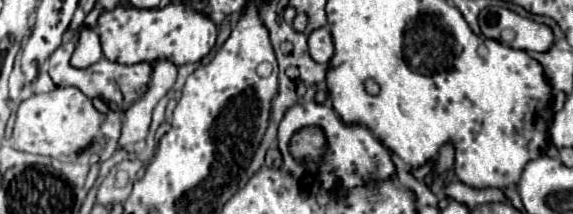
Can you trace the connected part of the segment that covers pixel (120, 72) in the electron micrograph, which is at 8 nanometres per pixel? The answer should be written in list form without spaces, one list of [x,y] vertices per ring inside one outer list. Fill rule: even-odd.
[[[74,35],[70,39],[70,43],[66,45],[60,45],[52,57],[50,57],[50,77],[54,79],[54,83],[58,87],[66,87],[66,85],[74,85],[78,87],[84,95],[88,95],[90,99],[92,97],[100,97],[104,103],[108,103],[112,109],[114,107],[120,107],[120,109],[126,109],[128,105],[132,105],[148,87],[148,81],[150,81],[150,75],[152,75],[152,65],[150,63],[138,63],[138,65],[118,65],[118,63],[112,63],[108,59],[100,59],[98,63],[94,63],[92,67],[88,69],[74,69],[70,65],[70,57],[72,57],[72,51],[76,47],[76,41],[78,37]]]

